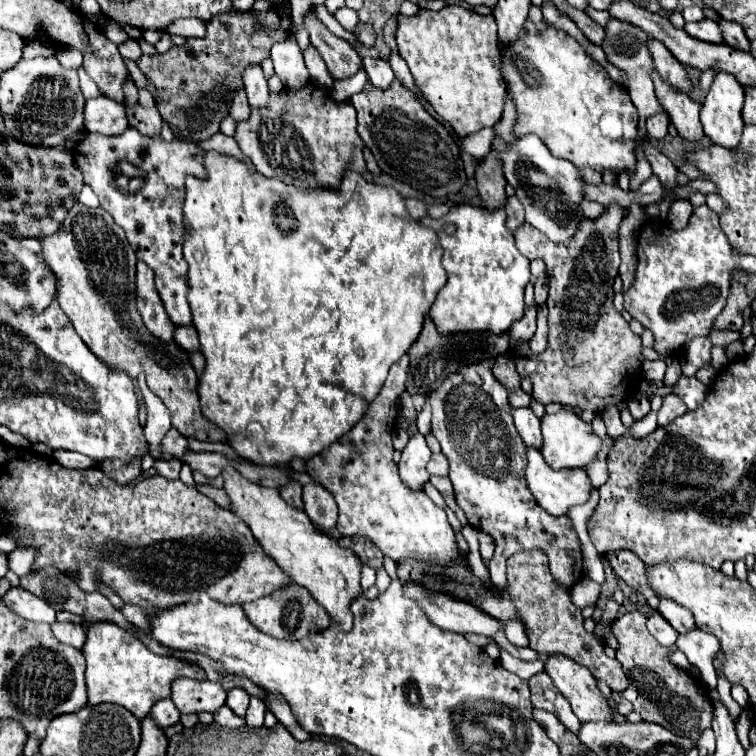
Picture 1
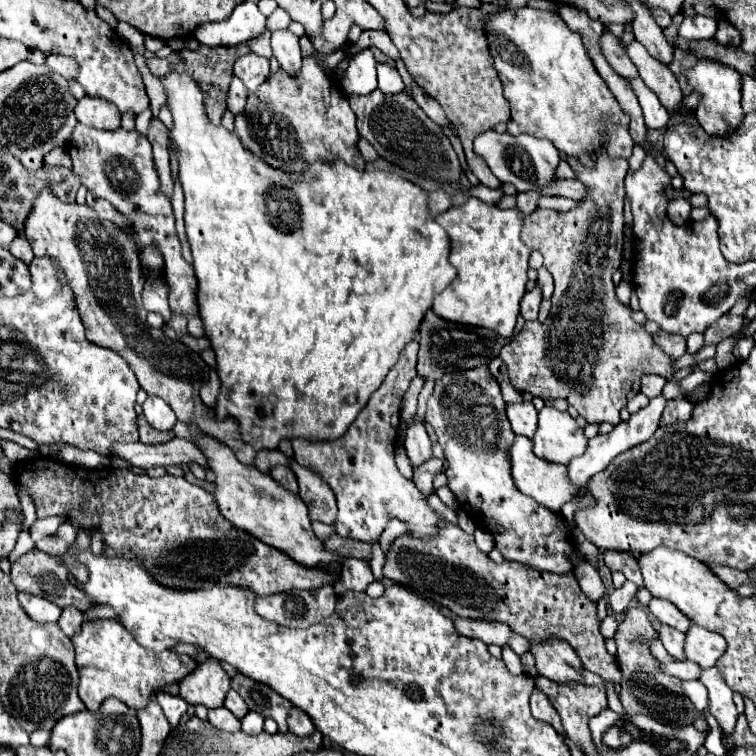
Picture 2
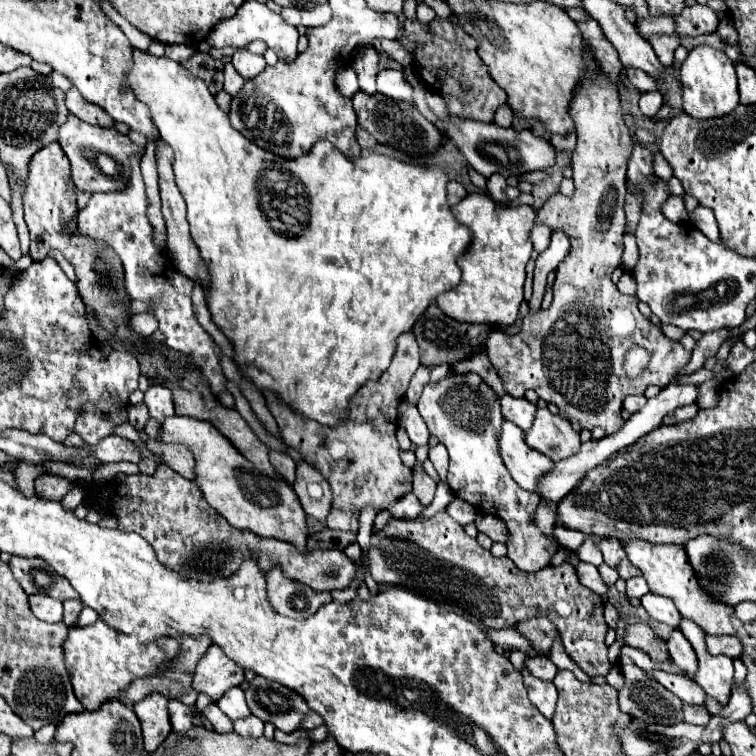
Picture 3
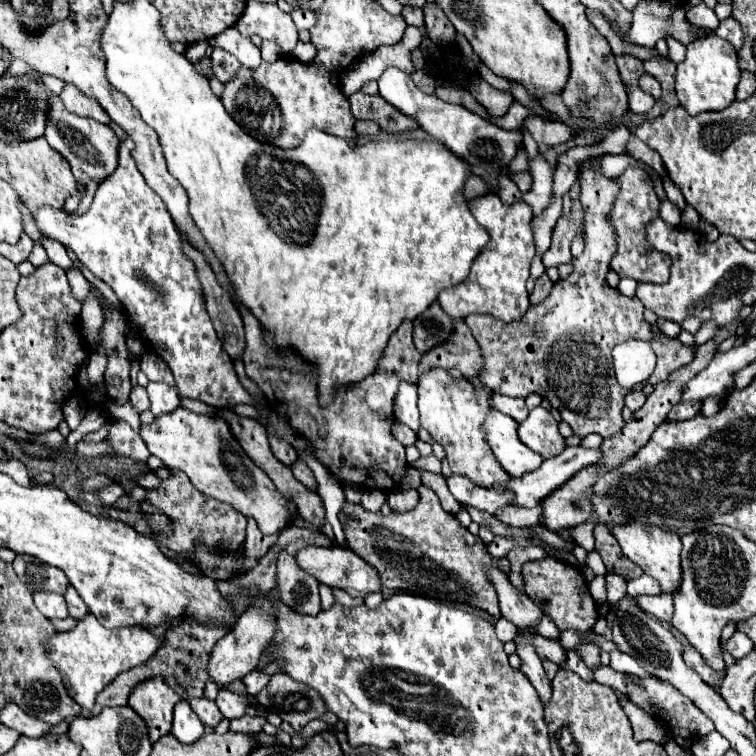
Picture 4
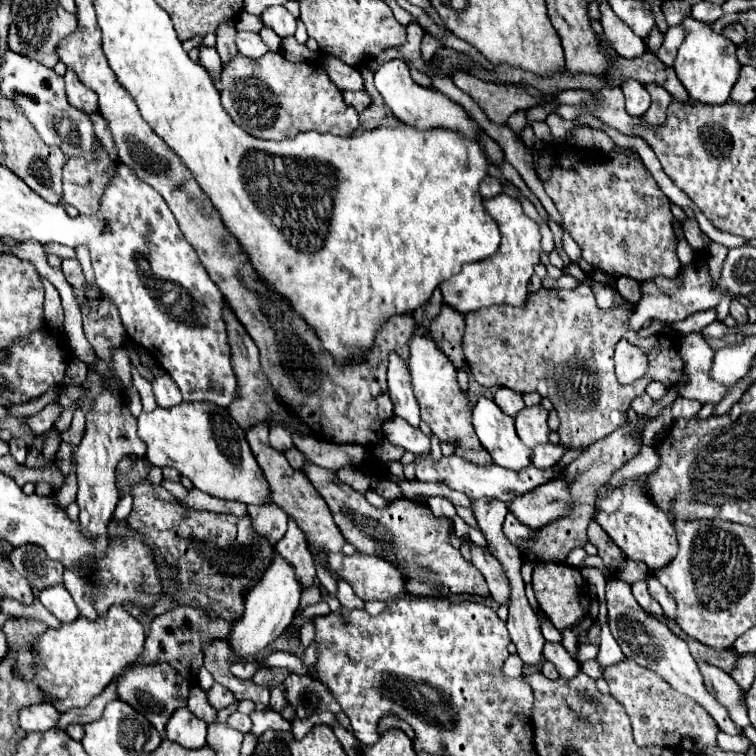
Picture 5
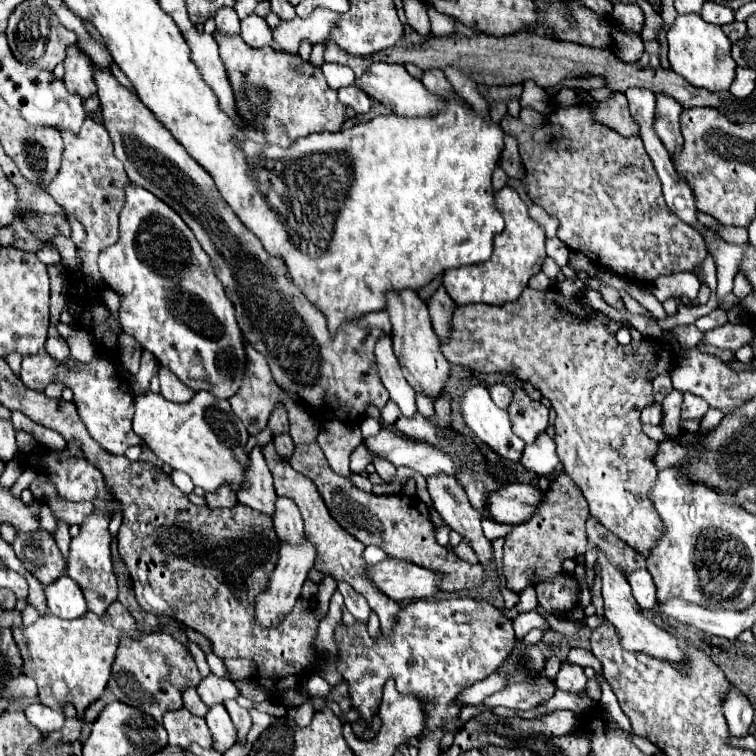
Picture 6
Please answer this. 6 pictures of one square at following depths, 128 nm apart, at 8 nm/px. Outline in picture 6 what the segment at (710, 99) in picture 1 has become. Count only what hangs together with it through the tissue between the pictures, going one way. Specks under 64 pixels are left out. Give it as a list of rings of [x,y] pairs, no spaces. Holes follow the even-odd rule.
[[[700,14],[678,16],[668,30],[668,46],[670,68],[684,76],[692,86],[706,88],[710,92],[722,92],[730,88],[736,74],[736,62],[730,56],[730,40],[724,36],[720,26],[704,22]]]

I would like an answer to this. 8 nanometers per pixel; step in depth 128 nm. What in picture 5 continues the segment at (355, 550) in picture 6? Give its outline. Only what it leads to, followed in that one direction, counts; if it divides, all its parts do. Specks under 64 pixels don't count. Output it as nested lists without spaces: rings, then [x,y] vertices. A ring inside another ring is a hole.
[[[258,422],[254,424],[252,428],[246,430],[246,440],[250,444],[250,450],[258,462],[258,466],[262,468],[268,484],[270,484],[270,492],[272,492],[272,500],[286,512],[288,518],[292,518],[300,528],[302,532],[306,534],[308,542],[310,542],[310,548],[312,550],[318,550],[318,560],[322,566],[326,566],[326,552],[340,552],[342,546],[344,546],[344,536],[340,534],[340,530],[336,528],[334,520],[332,520],[332,514],[324,502],[324,498],[316,492],[316,488],[312,488],[312,482],[308,480],[308,476],[304,472],[296,472],[286,456],[282,452],[276,452],[270,442],[268,442],[268,424],[266,422]]]

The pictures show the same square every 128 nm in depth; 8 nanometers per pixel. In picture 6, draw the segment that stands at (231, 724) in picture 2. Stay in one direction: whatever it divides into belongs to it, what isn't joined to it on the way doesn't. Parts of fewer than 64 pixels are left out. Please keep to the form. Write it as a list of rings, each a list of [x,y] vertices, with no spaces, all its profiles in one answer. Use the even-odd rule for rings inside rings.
[[[188,688],[184,692],[184,708],[188,708],[194,716],[206,716],[206,712],[208,712],[208,706],[200,700],[196,688]]]

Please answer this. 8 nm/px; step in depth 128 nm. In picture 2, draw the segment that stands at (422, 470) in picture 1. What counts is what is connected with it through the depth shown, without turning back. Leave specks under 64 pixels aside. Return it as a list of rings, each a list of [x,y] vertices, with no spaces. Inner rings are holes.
[[[412,424],[408,428],[404,448],[406,448],[406,456],[412,464],[412,468],[416,468],[432,458],[432,442],[424,430],[424,424]]]

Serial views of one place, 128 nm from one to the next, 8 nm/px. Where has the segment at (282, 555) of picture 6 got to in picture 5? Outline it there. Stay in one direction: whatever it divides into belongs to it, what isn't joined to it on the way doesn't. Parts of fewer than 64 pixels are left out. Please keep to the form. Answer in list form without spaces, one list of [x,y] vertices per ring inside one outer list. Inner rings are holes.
[[[276,556],[268,570],[264,572],[262,580],[256,584],[256,588],[246,596],[244,602],[244,614],[240,622],[234,624],[232,634],[228,636],[228,644],[238,658],[248,658],[258,652],[262,652],[268,644],[272,644],[292,622],[300,602],[300,584],[296,584],[296,576],[292,574],[292,568]]]

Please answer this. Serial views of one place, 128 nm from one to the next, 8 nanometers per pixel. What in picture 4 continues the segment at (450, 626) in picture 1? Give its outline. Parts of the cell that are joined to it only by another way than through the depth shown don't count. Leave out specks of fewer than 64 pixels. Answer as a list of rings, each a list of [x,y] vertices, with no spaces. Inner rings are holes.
[[[534,636],[534,638],[532,638],[532,646],[536,648],[536,654],[538,654],[542,660],[552,660],[552,662],[564,666],[566,650],[560,646],[560,642],[548,640],[548,638],[542,638],[542,636]]]

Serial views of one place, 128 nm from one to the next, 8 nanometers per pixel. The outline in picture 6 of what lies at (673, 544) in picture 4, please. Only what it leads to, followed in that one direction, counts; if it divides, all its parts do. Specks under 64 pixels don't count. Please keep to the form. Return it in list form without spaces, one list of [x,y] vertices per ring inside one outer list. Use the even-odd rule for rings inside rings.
[[[526,288],[516,302],[508,302],[500,308],[488,304],[458,306],[452,318],[452,336],[448,342],[442,342],[442,350],[448,362],[454,366],[482,374],[500,372],[516,376],[522,382],[530,382],[544,398],[552,402],[552,408],[556,410],[554,442],[564,464],[564,472],[586,496],[590,514],[604,524],[606,530],[648,558],[656,546],[656,540],[660,540],[664,534],[664,524],[648,498],[658,474],[656,466],[652,464],[658,442],[650,440],[642,432],[640,408],[654,402],[650,396],[652,380],[658,374],[670,374],[674,368],[674,352],[666,344],[652,340],[622,346],[618,344],[616,336],[608,332],[608,324],[608,314],[584,306],[578,298],[564,298],[556,288],[546,292]]]

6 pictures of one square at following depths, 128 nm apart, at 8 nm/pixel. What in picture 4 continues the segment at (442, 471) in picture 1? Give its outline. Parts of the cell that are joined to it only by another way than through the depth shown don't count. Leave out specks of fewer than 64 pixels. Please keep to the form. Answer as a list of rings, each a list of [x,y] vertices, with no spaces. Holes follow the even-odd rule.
[[[424,484],[417,490],[420,495],[418,506],[404,514],[372,514],[364,512],[360,504],[346,502],[344,512],[348,514],[348,548],[376,568],[382,588],[404,590],[448,604],[468,604],[488,612],[494,618],[502,618],[498,594],[486,574],[486,568],[498,568],[508,576],[508,558],[492,558],[486,550],[486,544],[478,536],[472,536],[454,514],[442,510],[434,490]],[[546,558],[542,562],[526,562],[522,566],[522,578],[524,578],[526,596],[534,604],[546,608],[542,612],[550,616],[550,620],[560,630],[574,630],[574,632],[580,632],[582,636],[588,636],[594,632],[594,624],[598,620],[598,608],[582,572],[576,566],[568,562],[560,562],[556,558]],[[586,640],[582,646],[574,648],[574,652],[584,660],[584,664],[590,668],[590,670],[596,670],[602,662],[600,662],[600,646],[592,640]]]

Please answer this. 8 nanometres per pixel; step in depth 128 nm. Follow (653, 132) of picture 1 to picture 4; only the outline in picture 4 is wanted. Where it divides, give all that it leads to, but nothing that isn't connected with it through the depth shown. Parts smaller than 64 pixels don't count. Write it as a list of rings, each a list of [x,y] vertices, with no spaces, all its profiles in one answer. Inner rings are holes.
[[[632,88],[628,102],[630,102],[630,110],[636,114],[646,114],[656,104],[656,100],[652,100],[652,94],[646,94],[640,88]]]

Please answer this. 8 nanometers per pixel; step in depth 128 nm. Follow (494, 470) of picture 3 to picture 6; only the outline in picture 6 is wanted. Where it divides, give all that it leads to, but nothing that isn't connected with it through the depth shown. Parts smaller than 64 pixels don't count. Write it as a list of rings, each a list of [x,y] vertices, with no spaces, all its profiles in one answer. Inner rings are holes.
[[[388,292],[388,314],[392,320],[392,344],[396,358],[402,366],[404,378],[416,392],[428,394],[432,400],[438,400],[444,394],[444,386],[450,378],[450,362],[444,358],[440,350],[440,340],[432,330],[428,306],[418,298],[416,292]]]

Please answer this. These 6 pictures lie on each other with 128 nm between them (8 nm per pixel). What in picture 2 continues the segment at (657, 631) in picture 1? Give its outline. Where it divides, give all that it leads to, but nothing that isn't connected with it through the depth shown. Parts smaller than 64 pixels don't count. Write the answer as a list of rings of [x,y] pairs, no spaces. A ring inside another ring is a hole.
[[[660,626],[660,630],[658,630],[658,638],[660,638],[660,642],[664,644],[664,648],[666,648],[666,652],[668,654],[672,654],[676,660],[684,660],[684,648],[682,648],[682,644],[684,644],[684,634],[680,632],[680,630],[676,630],[676,628],[668,628],[668,626]]]

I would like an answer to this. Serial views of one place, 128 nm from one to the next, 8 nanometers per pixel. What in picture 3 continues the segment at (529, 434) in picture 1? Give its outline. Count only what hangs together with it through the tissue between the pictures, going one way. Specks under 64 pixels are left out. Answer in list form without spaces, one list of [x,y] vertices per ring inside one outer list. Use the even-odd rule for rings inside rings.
[[[508,394],[500,398],[500,404],[502,404],[502,414],[504,414],[506,420],[514,422],[524,432],[530,430],[534,414],[536,414],[536,406],[534,404],[530,404],[526,398],[512,398]]]

